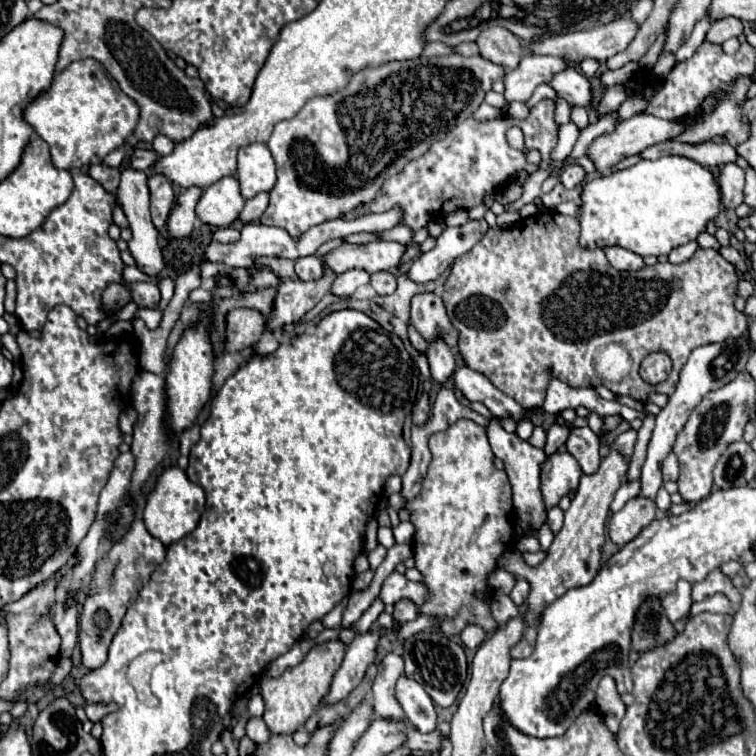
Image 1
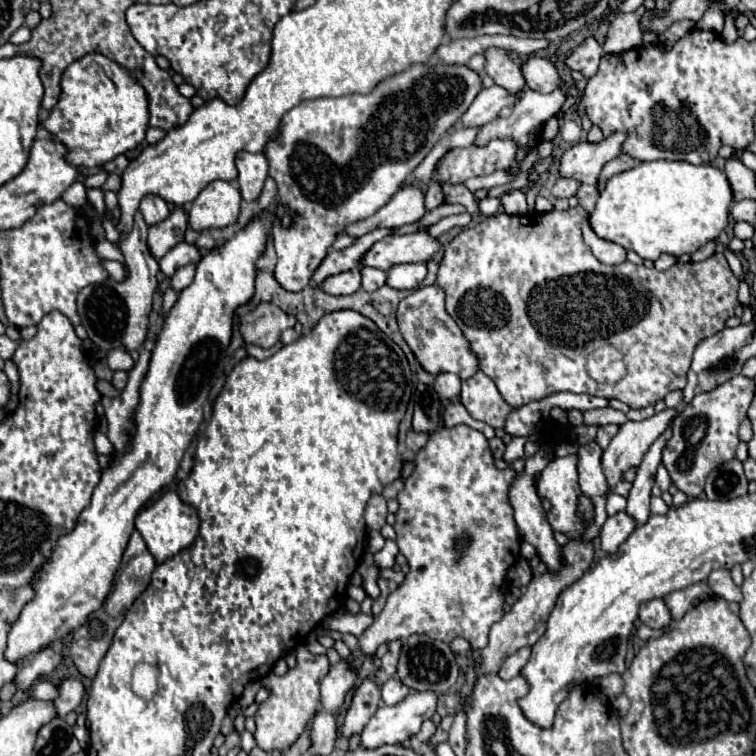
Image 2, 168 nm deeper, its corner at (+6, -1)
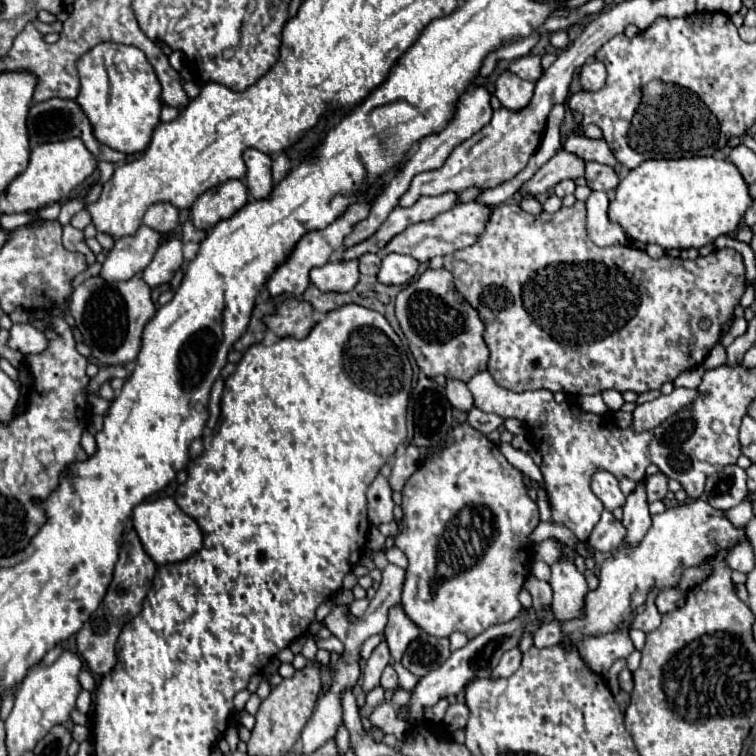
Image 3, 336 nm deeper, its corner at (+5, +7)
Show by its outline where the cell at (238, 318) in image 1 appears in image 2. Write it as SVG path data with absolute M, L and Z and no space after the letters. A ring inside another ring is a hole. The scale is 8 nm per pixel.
M259 304L253 312L241 318L241 336L245 344L257 344L261 348L271 348L281 340L281 334L297 324L297 318L285 314L273 304Z

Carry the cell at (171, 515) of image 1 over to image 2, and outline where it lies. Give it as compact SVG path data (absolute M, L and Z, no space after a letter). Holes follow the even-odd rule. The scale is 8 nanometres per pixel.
M169 490L159 500L155 500L151 506L147 506L139 512L139 516L135 518L135 528L143 536L155 562L161 564L161 562L173 558L173 554L179 554L181 550L189 548L195 542L195 538L199 534L199 518L197 518L197 510L193 506L181 502L177 492Z

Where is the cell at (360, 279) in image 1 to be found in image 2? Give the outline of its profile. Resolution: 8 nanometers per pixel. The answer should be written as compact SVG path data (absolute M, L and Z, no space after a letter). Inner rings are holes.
M347 270L347 272L325 278L319 288L325 290L327 294L333 294L333 296L353 294L361 288L361 274L359 274L359 270Z

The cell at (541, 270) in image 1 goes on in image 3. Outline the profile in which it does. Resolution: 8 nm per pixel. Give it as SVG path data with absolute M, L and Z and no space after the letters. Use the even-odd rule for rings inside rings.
M516 202L500 204L488 216L486 228L480 234L480 238L476 240L476 244L456 250L452 254L446 254L444 268L452 272L454 286L458 290L458 294L464 296L464 300L478 312L480 320L486 326L484 340L490 350L488 372L502 388L512 390L512 392L550 390L550 392L564 392L564 394L600 394L600 392L612 388L618 392L632 390L636 394L644 394L648 390L658 390L662 384L674 382L674 378L678 374L682 374L686 370L694 370L704 362L704 358L708 356L708 352L720 338L720 326L728 318L734 316L734 306L740 302L744 288L746 288L742 256L732 248L714 250L712 254L698 256L696 260L684 260L684 258L672 258L672 256L662 256L662 258L654 260L644 250L634 248L634 246L610 246L610 248L596 246L594 242L590 242L590 238L586 234L586 206L584 206L584 202L576 202L570 208L562 206L554 214L542 212L538 216L524 212ZM702 316L710 318L710 322L712 322L712 326L708 330L700 330L700 326L698 326Z

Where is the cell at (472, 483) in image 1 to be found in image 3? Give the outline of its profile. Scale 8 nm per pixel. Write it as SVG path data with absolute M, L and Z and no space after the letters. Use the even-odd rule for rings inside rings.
M462 422L458 426L454 426L446 438L440 442L438 448L434 448L430 454L426 454L426 458L422 460L422 466L410 476L410 480L406 482L404 490L402 490L402 510L404 510L404 518L402 518L402 532L396 536L396 546L408 556L408 568L406 568L406 580L404 580L404 588L402 588L402 598L400 598L400 608L408 614L408 618L426 634L434 634L436 638L444 638L450 636L452 632L462 632L466 634L470 640L476 638L478 634L482 634L484 630L488 630L490 626L502 624L502 622L510 622L512 618L516 618L522 610L520 602L518 602L518 592L528 576L528 560L530 560L530 542L528 536L530 532L538 526L540 516L538 516L538 506L532 498L528 498L526 486L524 486L524 474L514 468L500 452L500 448L488 440L486 434L474 430L468 422Z

